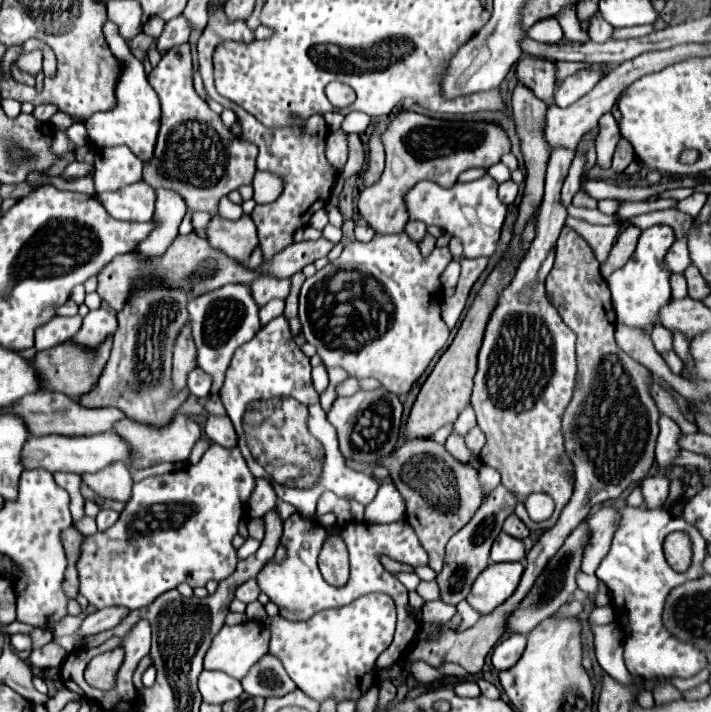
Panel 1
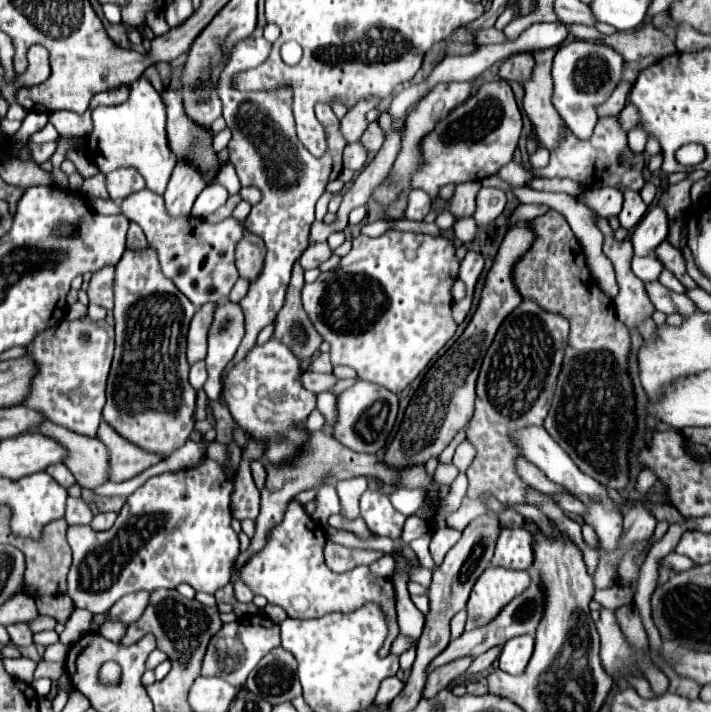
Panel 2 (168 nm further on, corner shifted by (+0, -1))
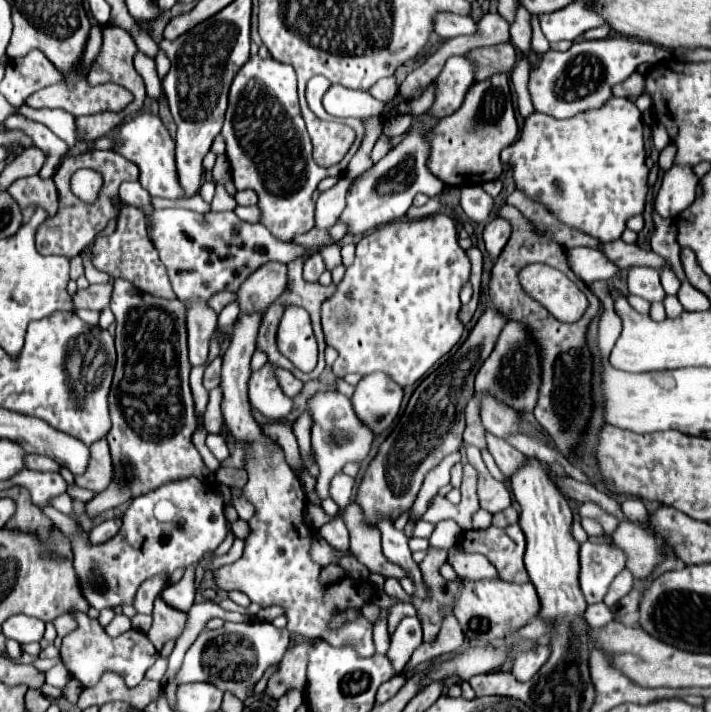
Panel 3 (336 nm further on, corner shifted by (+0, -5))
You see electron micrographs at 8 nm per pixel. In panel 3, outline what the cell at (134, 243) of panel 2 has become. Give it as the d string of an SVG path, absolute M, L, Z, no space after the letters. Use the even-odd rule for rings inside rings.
M124 205L118 215L118 223L112 235L98 237L92 245L92 263L98 271L108 273L112 279L126 279L134 287L142 289L144 293L150 293L154 297L162 299L174 299L174 291L170 289L170 279L166 277L166 267L162 265L158 251L150 243L146 235L146 225L144 225L144 215L136 207Z

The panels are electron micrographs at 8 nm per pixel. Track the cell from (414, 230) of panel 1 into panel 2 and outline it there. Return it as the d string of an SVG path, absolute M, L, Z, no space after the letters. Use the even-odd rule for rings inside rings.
M414 189L408 197L408 209L404 213L406 219L410 221L422 221L430 211L430 197L428 193L422 193L420 189Z

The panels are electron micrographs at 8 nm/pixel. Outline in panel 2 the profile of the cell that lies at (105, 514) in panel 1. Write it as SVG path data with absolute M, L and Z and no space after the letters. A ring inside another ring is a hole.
M98 513L90 527L94 531L106 531L106 529L110 529L114 525L114 521L116 521L116 513Z

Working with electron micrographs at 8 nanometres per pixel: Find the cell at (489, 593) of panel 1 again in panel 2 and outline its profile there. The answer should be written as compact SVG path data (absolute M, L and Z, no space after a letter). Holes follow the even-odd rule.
M488 567L476 581L468 599L466 631L490 623L500 609L530 585L528 571Z

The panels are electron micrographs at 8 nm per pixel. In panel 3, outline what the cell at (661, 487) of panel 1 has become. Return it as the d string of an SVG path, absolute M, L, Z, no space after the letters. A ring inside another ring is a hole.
M590 541L580 545L580 589L588 603L604 599L614 577L624 569L626 555L618 547L602 547Z

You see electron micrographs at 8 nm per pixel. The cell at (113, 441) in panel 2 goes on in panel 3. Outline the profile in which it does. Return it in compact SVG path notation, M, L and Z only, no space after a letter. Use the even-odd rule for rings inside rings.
M100 439L94 445L90 445L90 461L86 473L82 473L82 477L74 477L74 481L76 485L94 493L106 489L106 485L112 481L112 461L106 439Z

